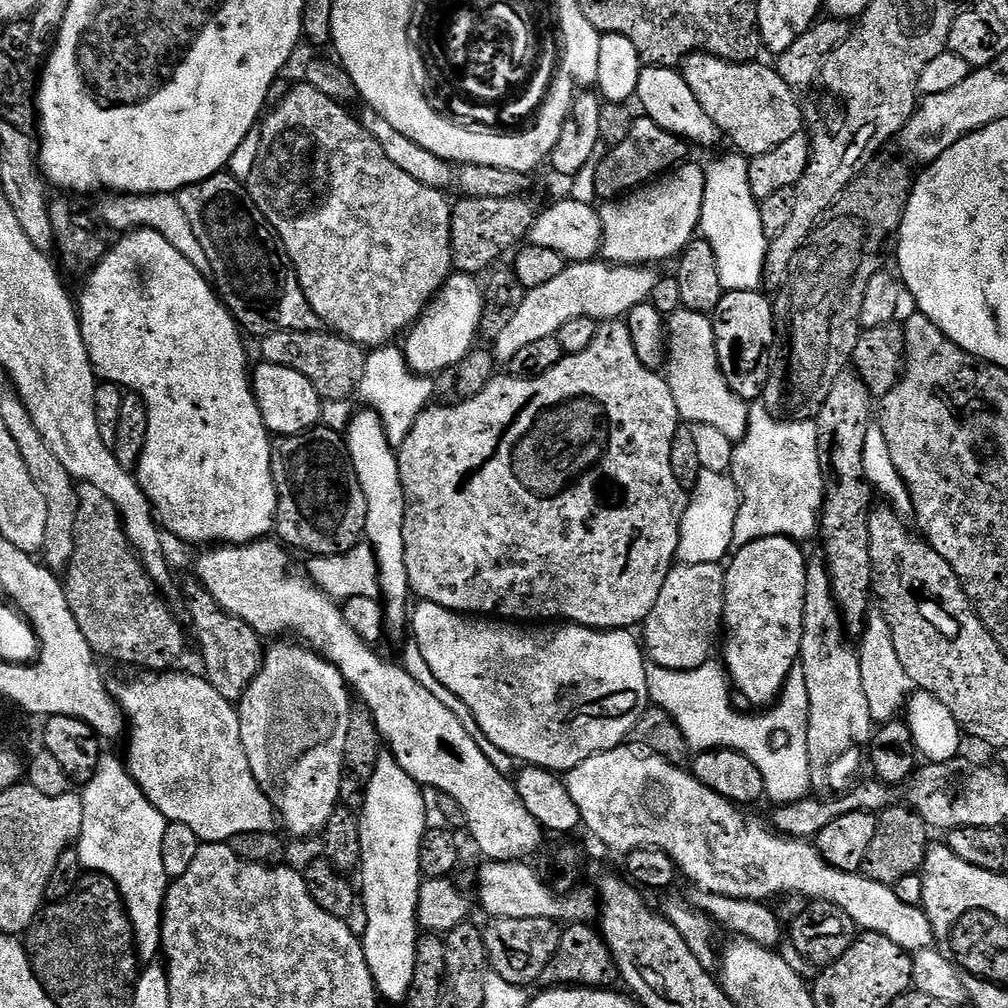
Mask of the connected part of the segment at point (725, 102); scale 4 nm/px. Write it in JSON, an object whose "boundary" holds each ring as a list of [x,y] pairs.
{"boundary":[[[694,52],[682,65],[682,71],[694,98],[706,110],[725,137],[732,139],[737,153],[749,158],[766,154],[774,146],[794,138],[805,127],[804,108],[796,101],[797,93],[776,72],[761,62],[735,64],[704,52]]]}

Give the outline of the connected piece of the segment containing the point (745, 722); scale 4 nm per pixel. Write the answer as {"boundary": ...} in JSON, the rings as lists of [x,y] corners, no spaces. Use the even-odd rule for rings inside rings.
{"boundary":[[[654,663],[648,664],[646,670],[646,680],[648,682],[648,699],[653,705],[662,710],[666,710],[666,714],[670,714],[670,718],[674,718],[674,722],[678,722],[678,730],[682,730],[682,734],[686,734],[686,742],[689,749],[696,752],[709,752],[711,748],[733,748],[736,752],[746,754],[746,758],[750,758],[750,762],[754,762],[754,766],[758,766],[758,771],[761,772],[764,779],[764,795],[770,801],[773,800],[773,805],[779,806],[782,804],[793,804],[799,800],[805,799],[809,795],[812,775],[808,769],[808,755],[806,754],[806,734],[808,733],[808,699],[806,698],[806,674],[802,674],[799,666],[792,669],[792,673],[788,675],[788,681],[784,683],[784,691],[780,693],[778,699],[771,705],[770,710],[765,716],[743,716],[742,713],[736,712],[736,708],[732,705],[732,696],[734,697],[733,689],[730,687],[730,681],[727,671],[723,667],[705,666],[703,668],[695,668],[689,672],[679,672],[678,670],[666,670],[662,666]]]}

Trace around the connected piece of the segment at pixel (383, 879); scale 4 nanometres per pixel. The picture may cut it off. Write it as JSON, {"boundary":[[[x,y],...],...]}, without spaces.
{"boundary":[[[384,750],[374,762],[374,774],[368,783],[364,807],[358,816],[362,838],[358,877],[365,920],[362,943],[379,999],[389,1000],[396,1006],[403,1005],[408,999],[410,982],[414,982],[418,939],[416,911],[422,883],[418,850],[430,824],[424,795],[425,789],[410,778],[402,766],[398,766],[391,752]]]}

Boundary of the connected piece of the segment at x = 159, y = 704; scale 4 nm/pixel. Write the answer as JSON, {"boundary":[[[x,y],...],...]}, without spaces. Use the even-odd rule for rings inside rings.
{"boundary":[[[180,671],[152,674],[147,677],[149,680],[132,680],[114,688],[114,699],[128,727],[128,773],[169,822],[190,826],[203,843],[223,844],[243,832],[276,832],[276,810],[258,786],[242,746],[237,705],[222,698],[203,675],[187,676]]]}

